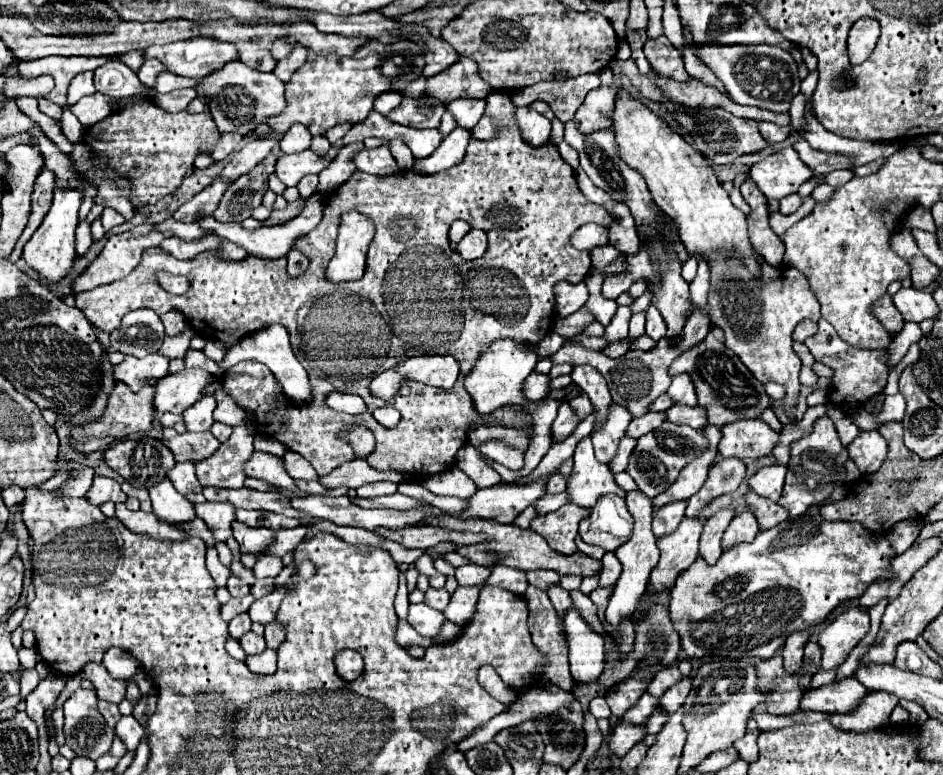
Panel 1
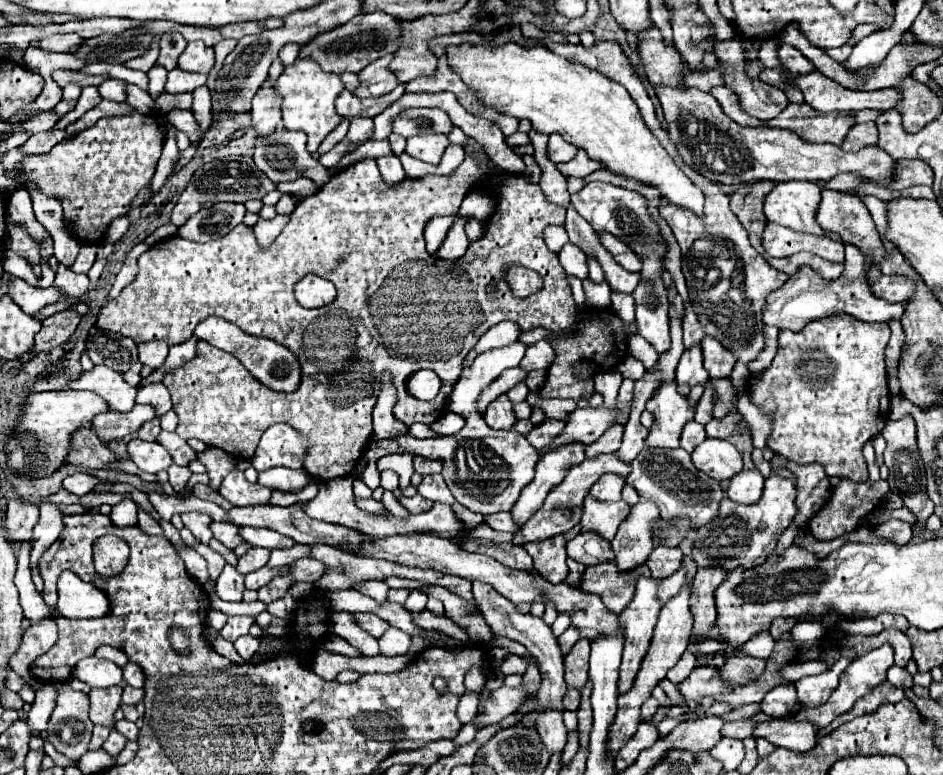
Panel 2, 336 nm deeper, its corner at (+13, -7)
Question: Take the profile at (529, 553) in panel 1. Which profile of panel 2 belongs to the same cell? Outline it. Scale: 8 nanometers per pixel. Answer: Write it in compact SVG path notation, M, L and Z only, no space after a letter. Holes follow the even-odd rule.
M601 563L595 567L587 567L581 589L599 595L601 601L619 615L635 595L635 577L651 577L647 565L641 565L627 573L619 573L615 563Z

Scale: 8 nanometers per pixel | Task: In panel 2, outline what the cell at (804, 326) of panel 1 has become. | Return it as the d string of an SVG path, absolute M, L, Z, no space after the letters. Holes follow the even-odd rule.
M845 245L845 269L839 279L827 281L819 277L819 273L815 273L811 267L799 269L799 273L787 279L783 289L777 289L775 293L767 295L767 305L763 307L763 323L775 325L779 329L801 331L807 323L835 315L835 313L849 313L861 321L901 319L905 311L905 303L887 303L877 299L869 291L869 285L865 283L863 267L865 267L865 257L861 255L861 251L853 245Z

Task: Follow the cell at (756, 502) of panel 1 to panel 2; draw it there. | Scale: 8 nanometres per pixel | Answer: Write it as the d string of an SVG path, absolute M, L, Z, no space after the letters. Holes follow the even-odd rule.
M643 449L639 457L631 463L633 471L627 477L627 483L649 501L655 501L663 521L671 523L677 517L687 517L695 529L703 527L715 519L721 501L721 485L705 473L697 471L691 463L691 455L685 449Z

